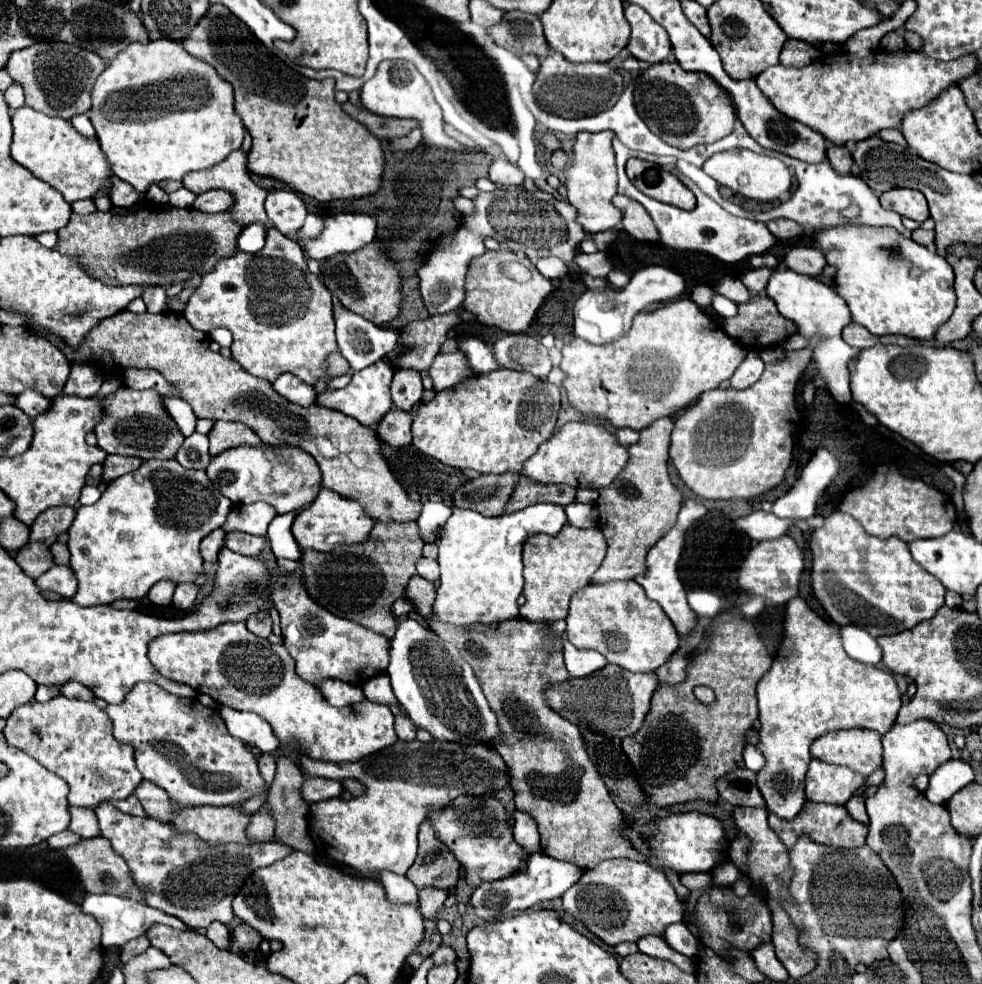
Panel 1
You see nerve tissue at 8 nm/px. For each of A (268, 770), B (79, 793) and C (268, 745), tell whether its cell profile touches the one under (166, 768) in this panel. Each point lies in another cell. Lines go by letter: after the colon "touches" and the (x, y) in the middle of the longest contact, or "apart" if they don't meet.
A: touches (259, 771)
B: touches (123, 743)
C: touches (234, 735)

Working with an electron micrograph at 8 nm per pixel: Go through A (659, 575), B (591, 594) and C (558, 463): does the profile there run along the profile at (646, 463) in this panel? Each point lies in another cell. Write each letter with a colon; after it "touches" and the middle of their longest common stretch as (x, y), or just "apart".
A: touches (659, 539)
B: touches (612, 580)
C: touches (619, 472)

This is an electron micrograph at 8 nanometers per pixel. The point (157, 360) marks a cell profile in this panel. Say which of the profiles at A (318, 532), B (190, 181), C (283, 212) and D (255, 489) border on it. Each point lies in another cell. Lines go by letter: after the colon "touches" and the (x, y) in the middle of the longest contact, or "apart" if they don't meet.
A: touches (350, 499)
B: apart
C: apart
D: touches (303, 451)

